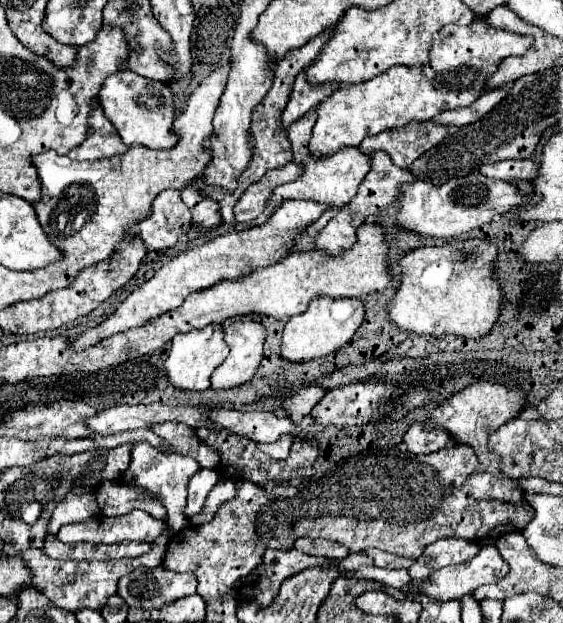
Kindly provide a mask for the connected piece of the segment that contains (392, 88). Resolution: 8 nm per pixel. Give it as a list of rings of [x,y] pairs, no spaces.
[[[480,16],[468,26],[444,26],[442,30],[452,32],[448,34],[452,36],[452,44],[446,42],[446,46],[452,48],[450,58],[448,50],[438,50],[436,56],[424,66],[394,66],[368,82],[340,86],[338,92],[316,106],[318,120],[310,140],[310,152],[328,156],[338,152],[342,146],[360,146],[366,136],[402,128],[410,120],[424,122],[432,120],[444,110],[470,106],[482,94],[486,80],[496,72],[498,62],[506,56],[522,56],[534,42],[530,36],[496,30]]]

